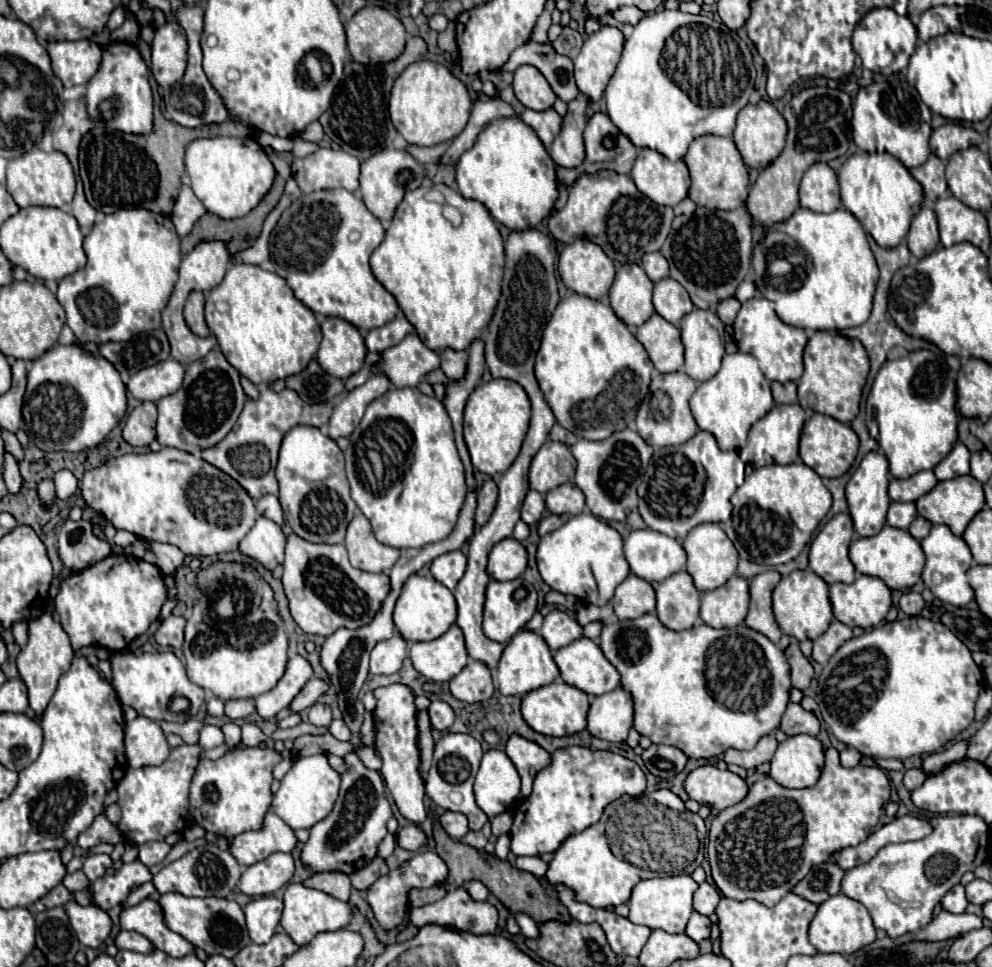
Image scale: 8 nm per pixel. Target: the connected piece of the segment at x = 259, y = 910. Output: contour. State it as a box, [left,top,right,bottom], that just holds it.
[244,896,282,944]

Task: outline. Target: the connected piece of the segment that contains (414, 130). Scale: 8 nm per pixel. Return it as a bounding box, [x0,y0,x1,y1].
[388,60,472,146]

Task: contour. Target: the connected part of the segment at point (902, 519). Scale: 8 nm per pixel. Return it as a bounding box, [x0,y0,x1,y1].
[888,502,918,528]

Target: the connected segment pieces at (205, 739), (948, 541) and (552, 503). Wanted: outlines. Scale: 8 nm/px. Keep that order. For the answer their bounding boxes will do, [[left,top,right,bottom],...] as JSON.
[[200,726,222,750],[920,524,974,606],[546,482,586,516]]

